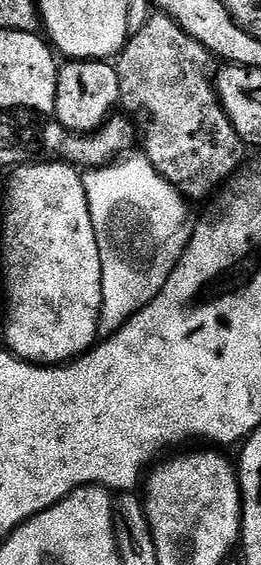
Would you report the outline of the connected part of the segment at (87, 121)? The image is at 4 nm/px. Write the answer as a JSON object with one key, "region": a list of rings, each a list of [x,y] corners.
{"region":[[[66,60],[58,69],[53,119],[70,132],[96,132],[115,115],[122,98],[118,70],[104,60]]]}

